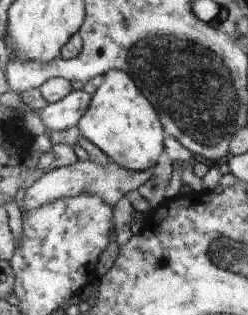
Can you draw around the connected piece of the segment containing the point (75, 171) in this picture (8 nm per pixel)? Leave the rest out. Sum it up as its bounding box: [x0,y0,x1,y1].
[23,161,152,214]

